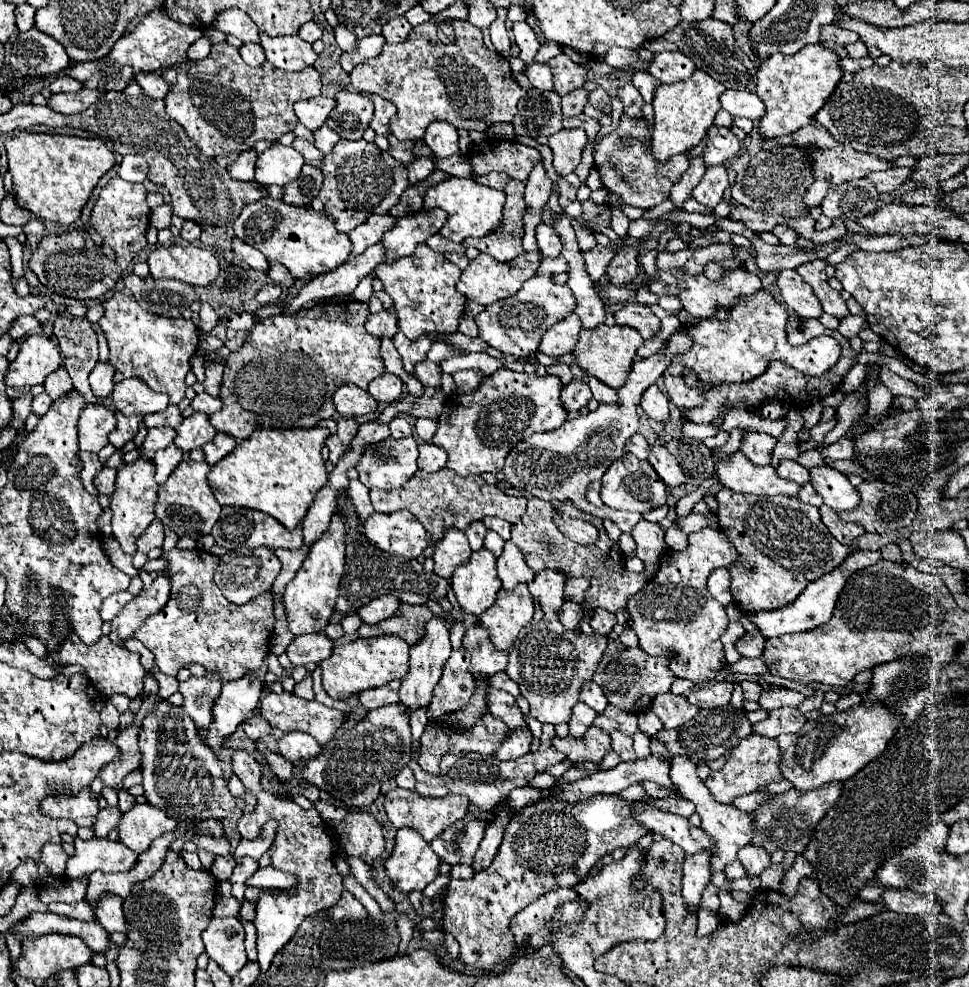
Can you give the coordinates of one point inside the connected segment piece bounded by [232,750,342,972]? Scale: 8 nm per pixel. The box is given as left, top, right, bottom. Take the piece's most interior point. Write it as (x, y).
(302, 845)

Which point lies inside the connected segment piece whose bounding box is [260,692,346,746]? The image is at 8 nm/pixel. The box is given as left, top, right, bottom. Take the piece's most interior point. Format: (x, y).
(287, 712)

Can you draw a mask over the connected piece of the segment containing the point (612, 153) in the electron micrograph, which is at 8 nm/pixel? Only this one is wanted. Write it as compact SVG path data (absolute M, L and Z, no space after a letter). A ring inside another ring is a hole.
M622 116L620 126L614 134L608 134L600 144L596 144L596 152L594 152L594 162L596 162L596 170L600 172L602 184L616 192L618 196L624 198L624 202L628 202L630 206L648 210L658 206L660 202L668 200L670 196L670 188L682 178L682 174L688 170L690 162L686 158L686 154L674 156L670 158L666 164L658 164L652 154L650 148L644 148L638 140L644 138L646 134L646 124L644 120L634 120L628 116ZM630 136L632 138L632 146L624 148L624 144L620 142L620 138Z

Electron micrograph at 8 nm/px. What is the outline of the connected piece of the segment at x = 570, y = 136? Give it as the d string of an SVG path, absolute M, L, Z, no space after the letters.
M560 130L558 134L548 136L548 146L554 152L554 168L560 176L574 172L576 164L580 162L582 148L588 144L588 136L584 130Z

